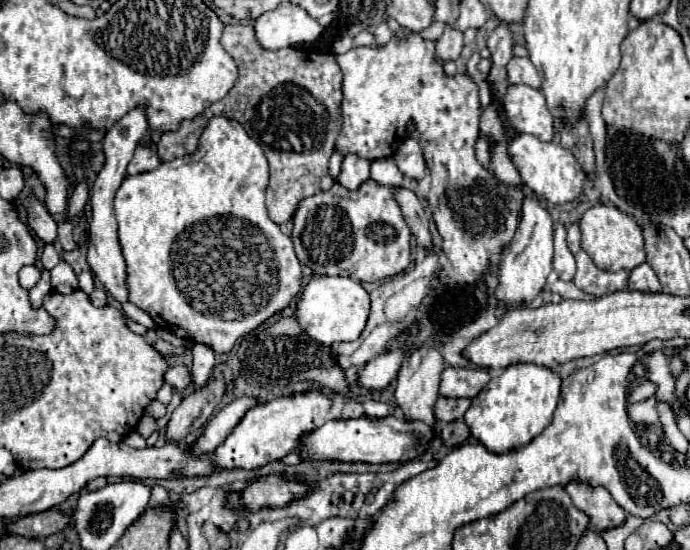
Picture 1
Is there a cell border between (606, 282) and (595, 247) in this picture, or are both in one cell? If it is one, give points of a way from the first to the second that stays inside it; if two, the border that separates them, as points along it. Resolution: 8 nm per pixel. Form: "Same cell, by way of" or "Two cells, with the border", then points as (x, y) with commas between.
Two cells, with the border (578, 222), (581, 233), (580, 245), (600, 269), (613, 272), (626, 270), (629, 272)

